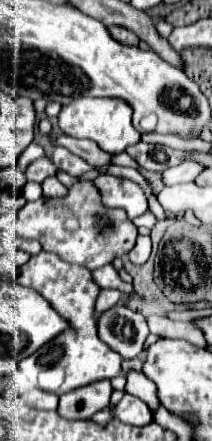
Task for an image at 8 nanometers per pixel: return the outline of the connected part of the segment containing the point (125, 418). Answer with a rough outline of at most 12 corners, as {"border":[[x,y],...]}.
{"border":[[127,395],[127,413],[111,415],[129,425],[147,425],[151,411],[147,403]]}

